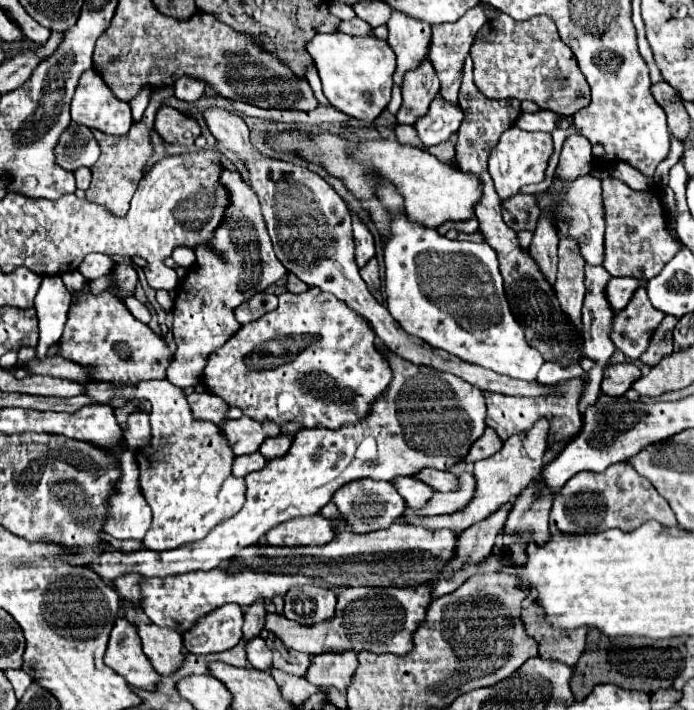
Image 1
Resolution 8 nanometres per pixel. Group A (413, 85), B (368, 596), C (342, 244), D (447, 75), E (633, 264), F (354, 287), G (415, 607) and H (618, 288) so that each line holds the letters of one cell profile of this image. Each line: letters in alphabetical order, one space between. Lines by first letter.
A
B G
C F
D
E
H

